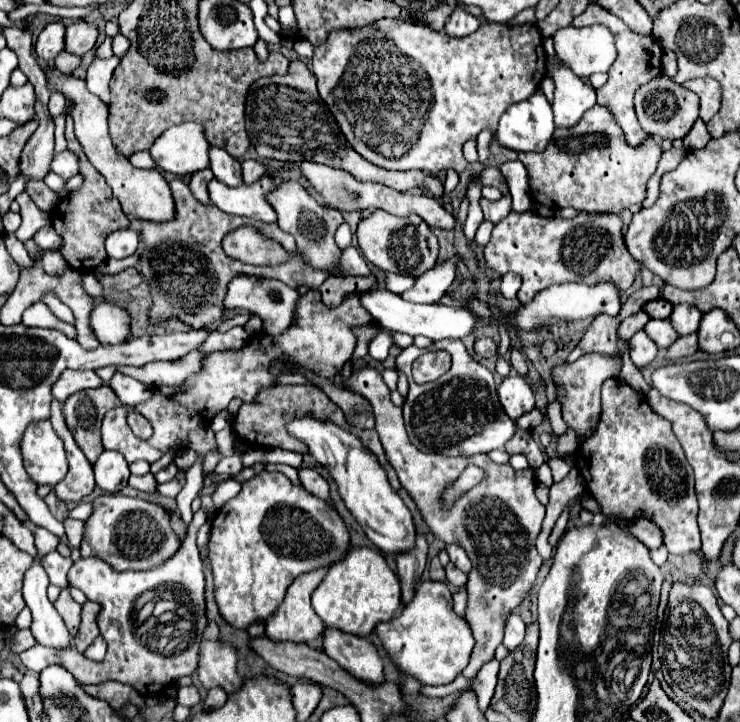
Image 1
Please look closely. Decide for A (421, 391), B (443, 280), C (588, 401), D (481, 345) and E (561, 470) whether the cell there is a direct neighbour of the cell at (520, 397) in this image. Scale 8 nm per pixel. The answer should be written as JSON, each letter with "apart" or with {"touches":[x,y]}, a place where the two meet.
{"A":{"touches":[502,406]},"B":"apart","C":"apart","D":"apart","E":"apart"}

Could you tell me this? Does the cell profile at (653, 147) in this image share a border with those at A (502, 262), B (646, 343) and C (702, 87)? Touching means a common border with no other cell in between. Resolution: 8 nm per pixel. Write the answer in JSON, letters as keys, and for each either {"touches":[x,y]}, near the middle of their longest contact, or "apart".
{"A":{"touches":[597,212]},"B":"apart","C":"apart"}

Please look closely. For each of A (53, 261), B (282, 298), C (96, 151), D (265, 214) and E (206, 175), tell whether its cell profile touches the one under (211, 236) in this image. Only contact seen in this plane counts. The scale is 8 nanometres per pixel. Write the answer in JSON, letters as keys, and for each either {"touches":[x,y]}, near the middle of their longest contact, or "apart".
{"A":"apart","B":{"touches":[257,277]},"C":{"touches":[174,207]},"D":{"touches":[241,215]},"E":{"touches":[196,196]}}

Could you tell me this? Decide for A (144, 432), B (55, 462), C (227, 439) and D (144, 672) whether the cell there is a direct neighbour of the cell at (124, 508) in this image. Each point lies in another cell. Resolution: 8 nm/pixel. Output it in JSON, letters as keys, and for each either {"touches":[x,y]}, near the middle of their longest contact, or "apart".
{"A":"apart","B":"apart","C":"apart","D":{"touches":[131,570]}}

